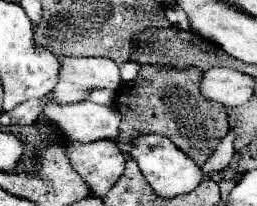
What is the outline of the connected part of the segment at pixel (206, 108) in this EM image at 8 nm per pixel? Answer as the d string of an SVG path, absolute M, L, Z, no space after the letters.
M151 64L141 66L139 76L131 82L125 82L115 98L115 106L121 112L121 152L127 152L127 140L135 140L139 132L155 132L167 136L177 148L203 166L217 142L229 130L229 120L223 104L211 104L211 100L203 98L199 92L199 80L203 80L203 70L199 68L177 70L155 68Z

